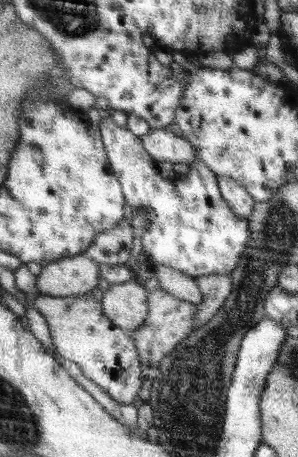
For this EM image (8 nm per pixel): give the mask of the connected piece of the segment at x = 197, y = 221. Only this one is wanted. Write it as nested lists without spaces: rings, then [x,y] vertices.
[[[111,117],[101,121],[99,131],[115,175],[121,181],[127,205],[132,209],[129,216],[133,217],[137,209],[143,209],[149,219],[149,228],[142,239],[143,263],[149,267],[163,264],[193,278],[215,273],[231,274],[249,241],[250,223],[248,218],[237,215],[223,199],[216,173],[195,158],[188,165],[186,178],[171,185],[171,181],[165,181],[161,175],[157,175],[153,158],[140,136],[117,126]]]

